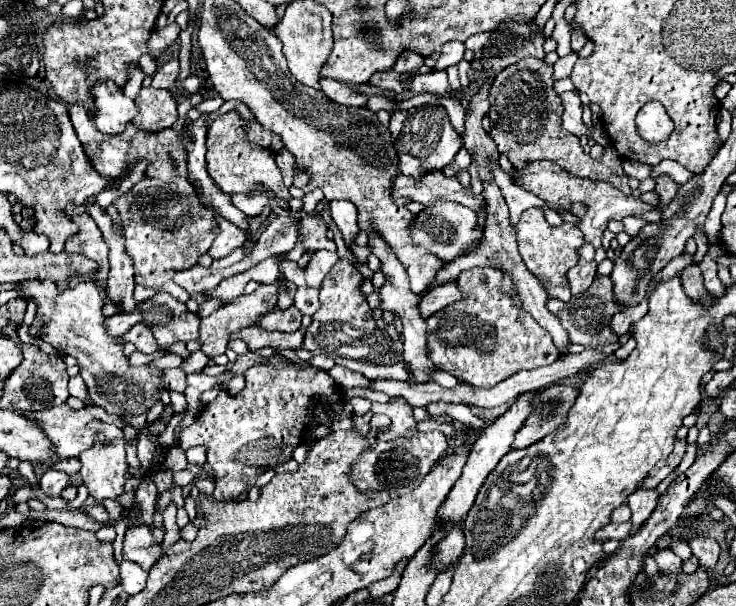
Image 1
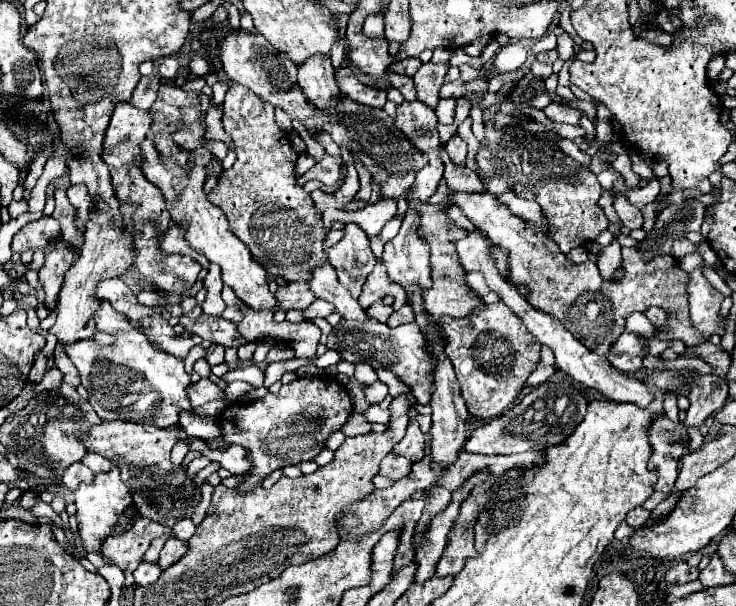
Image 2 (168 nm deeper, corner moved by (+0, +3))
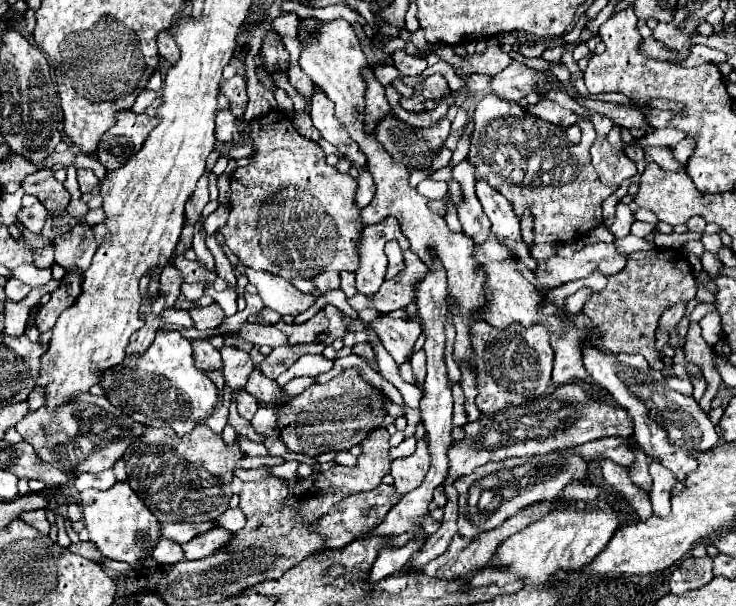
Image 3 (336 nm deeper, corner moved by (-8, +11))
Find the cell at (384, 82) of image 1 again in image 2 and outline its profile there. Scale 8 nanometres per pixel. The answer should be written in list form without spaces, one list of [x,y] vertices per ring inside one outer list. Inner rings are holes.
[[[390,75],[390,85],[396,87],[406,101],[416,101],[416,89],[414,89],[414,81],[406,75]]]

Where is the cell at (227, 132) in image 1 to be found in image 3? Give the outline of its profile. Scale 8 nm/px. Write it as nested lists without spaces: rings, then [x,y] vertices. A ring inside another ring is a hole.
[[[270,111],[266,113],[264,117],[256,117],[250,121],[250,137],[254,141],[254,149],[252,149],[252,155],[250,155],[250,163],[246,167],[238,167],[232,177],[230,177],[230,217],[226,221],[226,225],[222,225],[218,231],[224,235],[224,239],[228,239],[228,247],[232,249],[232,253],[240,259],[242,265],[246,267],[252,267],[252,269],[264,269],[264,271],[270,271],[270,273],[276,273],[280,277],[286,277],[286,279],[294,279],[294,277],[300,277],[300,279],[312,279],[316,277],[318,273],[324,273],[324,271],[356,271],[356,237],[360,233],[360,229],[364,227],[360,223],[360,209],[354,205],[354,191],[358,187],[356,179],[348,173],[340,173],[336,167],[330,167],[326,165],[324,161],[324,151],[320,149],[318,143],[302,137],[294,127],[292,127],[292,119],[284,113],[284,111]]]

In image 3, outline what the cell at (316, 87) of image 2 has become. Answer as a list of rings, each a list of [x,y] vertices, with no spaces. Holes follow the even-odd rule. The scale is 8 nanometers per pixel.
[[[314,85],[314,93],[312,93],[312,105],[310,105],[310,115],[312,115],[312,123],[314,127],[322,133],[322,139],[330,141],[332,145],[336,145],[340,149],[340,153],[344,153],[350,161],[354,161],[356,165],[366,165],[366,157],[364,153],[360,153],[358,145],[348,137],[344,125],[340,123],[340,119],[334,113],[334,105],[332,101],[324,95],[324,91],[320,91]]]

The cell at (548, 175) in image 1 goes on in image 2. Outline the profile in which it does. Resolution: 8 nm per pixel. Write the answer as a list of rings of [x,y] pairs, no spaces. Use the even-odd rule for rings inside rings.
[[[488,119],[484,123],[484,129],[486,137],[480,143],[480,149],[474,159],[478,163],[476,173],[484,181],[486,191],[492,195],[500,195],[512,189],[518,197],[536,201],[548,221],[546,235],[552,237],[552,241],[556,241],[560,253],[568,253],[574,247],[594,241],[600,235],[600,231],[608,227],[604,211],[596,205],[598,197],[602,195],[602,187],[588,167],[564,153],[556,160],[556,157],[552,157],[552,147],[544,145],[544,141],[536,137],[504,133],[502,129],[494,127],[494,119]]]

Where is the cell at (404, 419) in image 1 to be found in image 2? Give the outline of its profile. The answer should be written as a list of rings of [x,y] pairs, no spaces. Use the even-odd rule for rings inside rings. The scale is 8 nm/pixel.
[[[412,421],[412,423],[408,425],[408,431],[406,431],[404,439],[396,445],[394,455],[404,455],[404,457],[410,459],[410,463],[418,463],[418,461],[422,461],[424,455],[426,455],[426,453],[424,453],[424,441],[426,441],[426,437],[424,437],[424,433],[420,431],[418,423]]]

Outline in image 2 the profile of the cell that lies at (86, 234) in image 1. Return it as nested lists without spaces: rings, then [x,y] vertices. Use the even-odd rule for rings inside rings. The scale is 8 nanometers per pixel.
[[[70,185],[66,189],[68,193],[68,199],[70,203],[78,209],[76,213],[76,219],[80,225],[84,225],[88,221],[88,215],[90,215],[90,207],[92,207],[92,199],[88,195],[88,187],[86,185]]]

